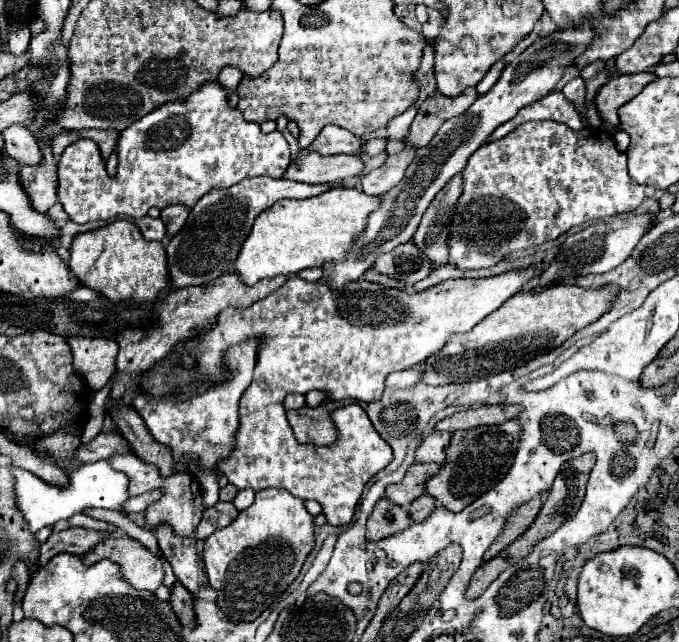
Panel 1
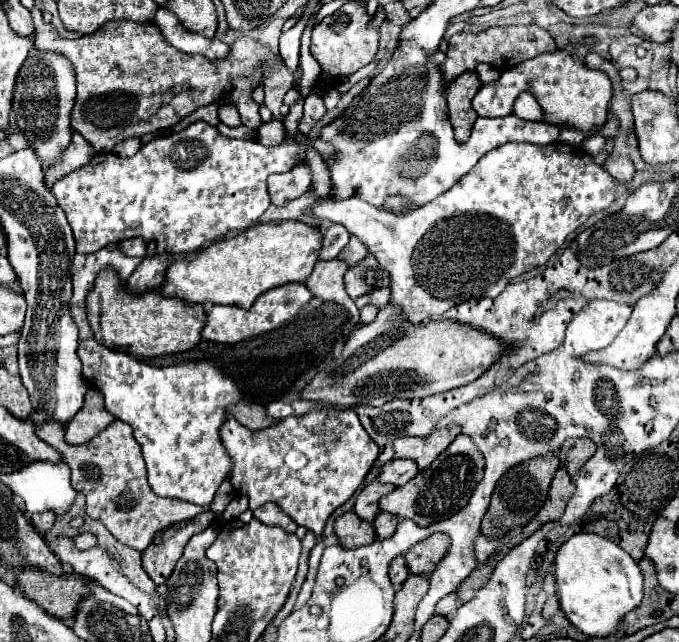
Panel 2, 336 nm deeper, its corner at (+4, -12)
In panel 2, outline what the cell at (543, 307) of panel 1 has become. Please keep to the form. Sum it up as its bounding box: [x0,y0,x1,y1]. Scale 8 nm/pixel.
[300,258,504,410]

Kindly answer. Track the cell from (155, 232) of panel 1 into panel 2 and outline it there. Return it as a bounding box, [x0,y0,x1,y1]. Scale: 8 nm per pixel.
[116,238,146,256]

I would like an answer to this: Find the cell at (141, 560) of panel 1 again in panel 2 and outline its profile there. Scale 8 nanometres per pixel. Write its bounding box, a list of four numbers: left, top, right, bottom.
[16,570,90,620]

